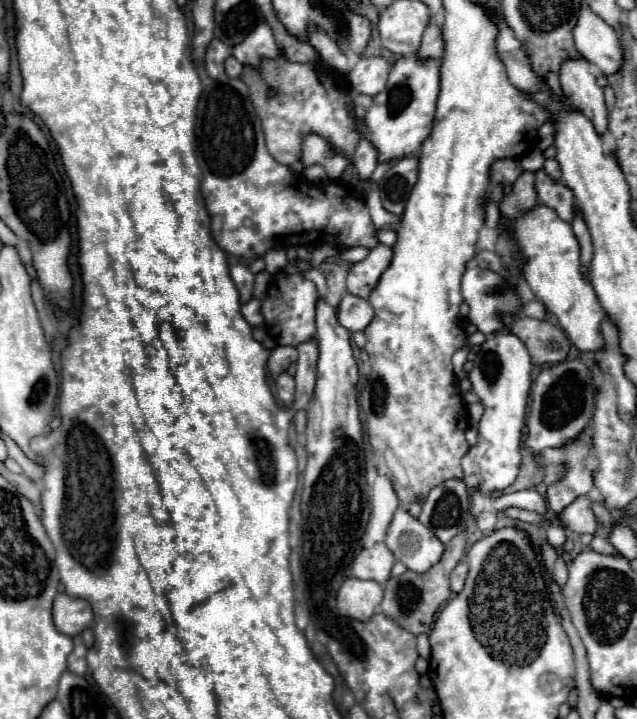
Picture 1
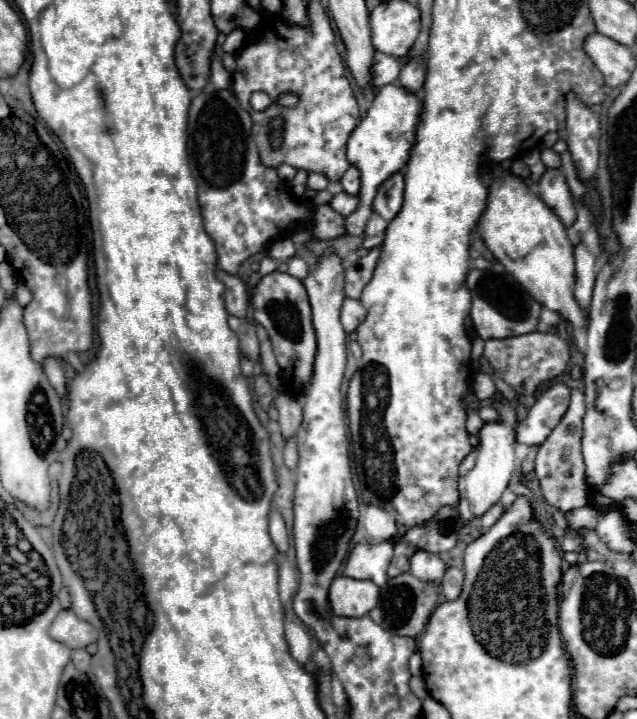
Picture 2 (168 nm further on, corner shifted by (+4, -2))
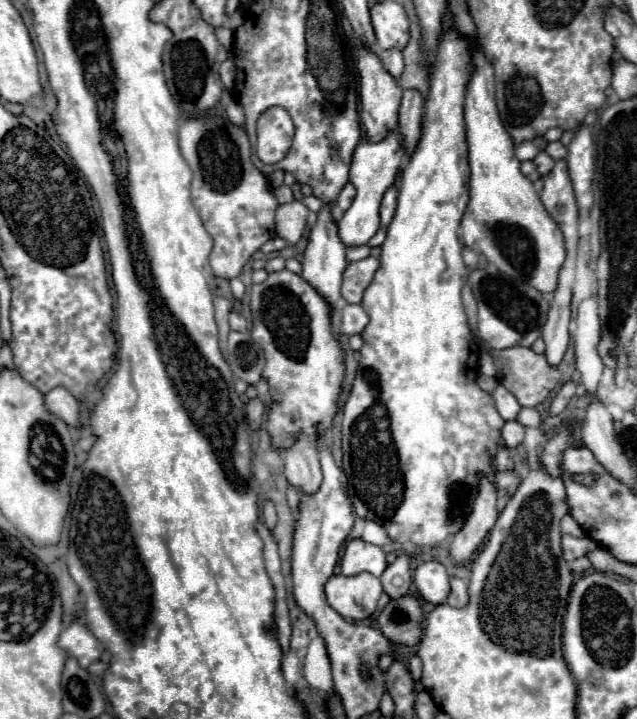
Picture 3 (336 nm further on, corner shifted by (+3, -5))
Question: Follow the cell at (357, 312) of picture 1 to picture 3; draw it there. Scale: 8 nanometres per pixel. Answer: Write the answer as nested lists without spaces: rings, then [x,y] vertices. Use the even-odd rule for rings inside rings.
[[[343,305],[341,309],[341,333],[345,335],[355,335],[363,333],[363,329],[369,323],[369,315],[361,305]]]

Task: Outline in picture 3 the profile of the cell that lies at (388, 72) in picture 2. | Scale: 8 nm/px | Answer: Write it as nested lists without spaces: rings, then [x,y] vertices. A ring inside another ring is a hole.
[[[397,49],[379,51],[379,59],[381,59],[383,67],[385,67],[395,79],[401,77],[401,73],[403,73],[403,57],[401,57],[401,51],[397,51]]]

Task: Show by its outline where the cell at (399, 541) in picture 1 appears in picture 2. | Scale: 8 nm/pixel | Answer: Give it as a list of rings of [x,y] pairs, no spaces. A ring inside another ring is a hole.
[[[416,550],[410,556],[410,572],[420,580],[440,582],[444,576],[444,570],[446,570],[446,564],[440,560],[438,554]]]

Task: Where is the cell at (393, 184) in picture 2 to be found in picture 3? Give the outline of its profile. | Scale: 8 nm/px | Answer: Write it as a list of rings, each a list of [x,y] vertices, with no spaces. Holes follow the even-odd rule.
[[[389,187],[383,201],[381,201],[381,225],[387,227],[397,209],[397,187]]]

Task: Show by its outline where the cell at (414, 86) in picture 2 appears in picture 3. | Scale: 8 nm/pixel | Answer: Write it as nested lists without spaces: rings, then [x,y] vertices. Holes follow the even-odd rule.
[[[409,89],[403,91],[403,101],[399,109],[399,133],[403,139],[405,155],[411,155],[421,139],[421,113],[423,113],[423,97],[419,91]]]

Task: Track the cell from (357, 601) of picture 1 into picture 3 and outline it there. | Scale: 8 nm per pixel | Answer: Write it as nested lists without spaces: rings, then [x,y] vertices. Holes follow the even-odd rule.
[[[333,575],[325,583],[327,603],[349,621],[365,621],[373,615],[383,593],[381,581],[375,575]]]

